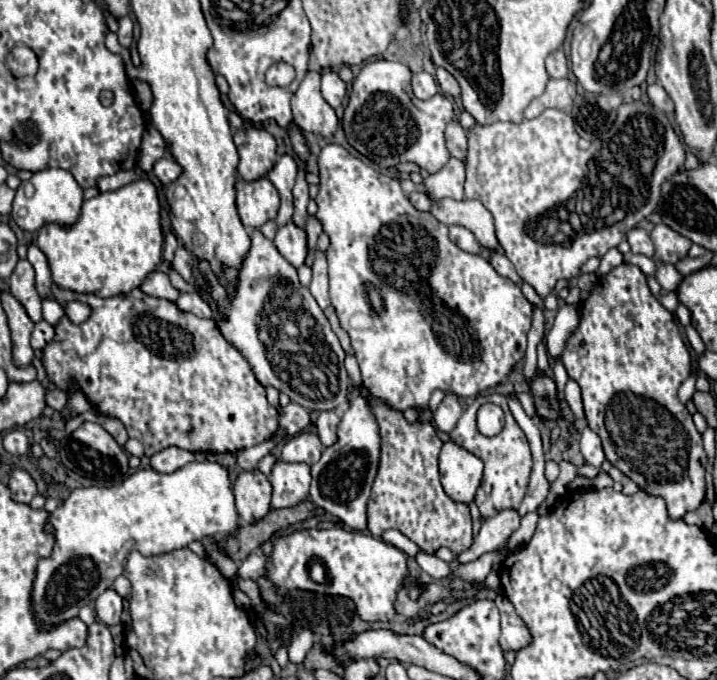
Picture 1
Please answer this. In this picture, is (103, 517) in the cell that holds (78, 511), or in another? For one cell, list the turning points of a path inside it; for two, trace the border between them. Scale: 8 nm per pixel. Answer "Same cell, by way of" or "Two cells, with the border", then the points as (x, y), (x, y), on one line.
Same cell, by way of (81, 517)

